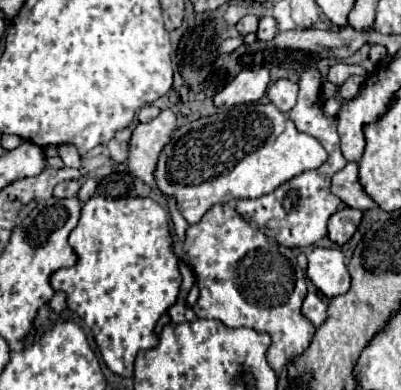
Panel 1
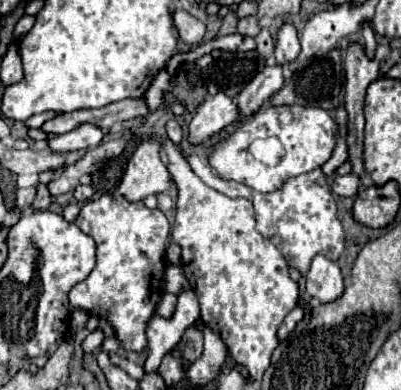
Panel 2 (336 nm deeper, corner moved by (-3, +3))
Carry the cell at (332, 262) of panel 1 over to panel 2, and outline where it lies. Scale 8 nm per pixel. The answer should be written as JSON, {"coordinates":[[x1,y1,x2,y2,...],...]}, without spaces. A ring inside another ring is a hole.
{"coordinates":[[317,254,307,272,307,292,321,302,337,300,343,294,343,274,339,264]]}

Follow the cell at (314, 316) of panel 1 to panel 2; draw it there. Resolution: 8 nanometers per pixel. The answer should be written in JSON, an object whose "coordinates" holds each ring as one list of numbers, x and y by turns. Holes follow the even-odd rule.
{"coordinates":[[295,306,287,316,285,316,285,320,283,320,283,324,281,324,281,328,279,328,279,338,281,340,285,340,287,336,289,336,289,332,297,326,297,322,303,318,303,308,301,306]]}

